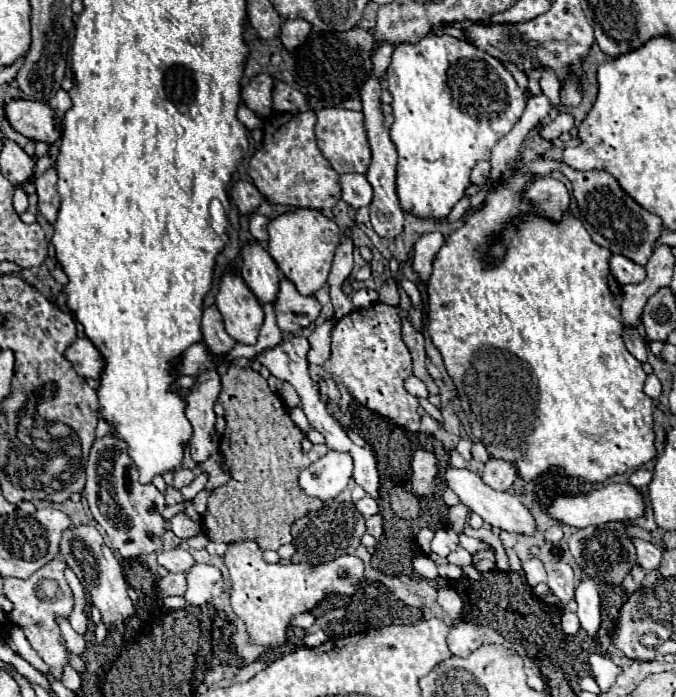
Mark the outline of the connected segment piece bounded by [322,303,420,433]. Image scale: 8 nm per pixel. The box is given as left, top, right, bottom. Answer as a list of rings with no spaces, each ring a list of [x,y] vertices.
[[[374,303],[368,309],[356,309],[342,317],[332,333],[332,355],[322,365],[330,375],[348,387],[352,397],[374,413],[392,419],[408,431],[420,431],[418,399],[404,389],[404,379],[412,375],[410,351],[402,341],[402,321],[398,307]]]

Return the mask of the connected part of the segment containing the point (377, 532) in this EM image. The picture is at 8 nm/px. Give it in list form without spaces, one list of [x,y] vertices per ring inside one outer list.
[[[374,515],[374,517],[366,519],[366,529],[368,529],[368,533],[370,533],[372,537],[380,539],[382,533],[384,533],[384,519],[382,519],[380,515]]]

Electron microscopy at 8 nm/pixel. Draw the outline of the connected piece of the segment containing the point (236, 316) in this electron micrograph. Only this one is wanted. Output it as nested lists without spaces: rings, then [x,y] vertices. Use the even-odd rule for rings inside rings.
[[[228,269],[220,279],[216,307],[222,313],[224,327],[238,343],[254,345],[258,331],[264,323],[264,311],[246,281]]]

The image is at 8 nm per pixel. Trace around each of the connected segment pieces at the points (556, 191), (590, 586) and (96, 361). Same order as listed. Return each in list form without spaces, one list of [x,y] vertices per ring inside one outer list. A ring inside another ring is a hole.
[[[550,175],[534,179],[530,189],[526,189],[522,195],[528,201],[532,201],[538,213],[544,213],[552,221],[560,221],[570,205],[570,195],[566,185]]]
[[[582,573],[580,585],[576,587],[576,603],[576,613],[582,629],[588,635],[596,635],[600,627],[600,593],[596,581],[592,577],[586,577],[586,573]]]
[[[76,339],[76,343],[72,343],[64,355],[74,365],[78,375],[82,375],[86,379],[102,377],[102,365],[106,365],[106,361],[102,361],[102,353],[98,353],[98,349],[94,349],[92,341]]]

